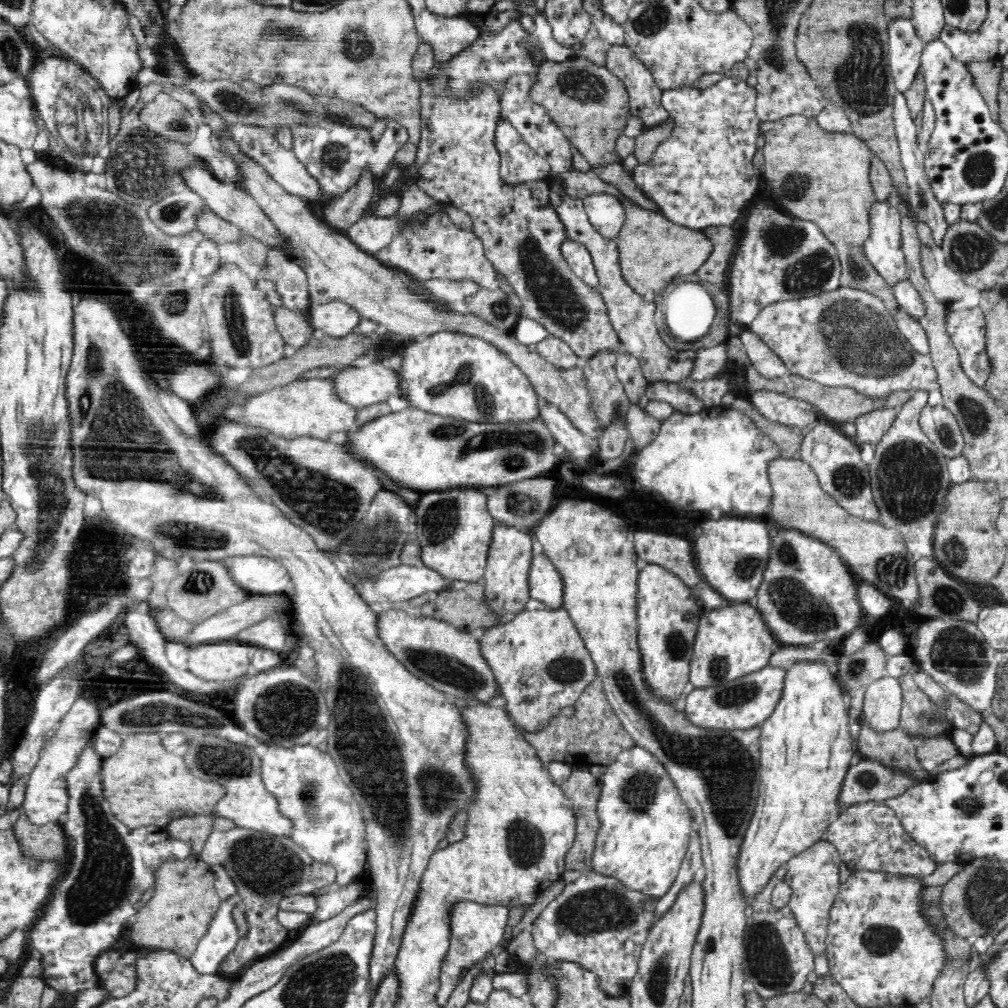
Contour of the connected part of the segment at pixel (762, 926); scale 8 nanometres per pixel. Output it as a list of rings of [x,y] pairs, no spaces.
[[[774,878],[768,880],[766,886],[754,898],[750,898],[744,930],[743,974],[748,987],[758,992],[763,1000],[801,991],[808,974],[815,970],[815,954],[808,947],[806,937],[788,906],[784,909],[772,906],[772,892],[776,884],[778,882]]]

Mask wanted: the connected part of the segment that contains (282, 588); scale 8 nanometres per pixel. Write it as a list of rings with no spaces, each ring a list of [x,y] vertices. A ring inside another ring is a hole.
[[[234,555],[230,558],[231,576],[251,594],[293,594],[287,570],[280,562],[266,556]]]

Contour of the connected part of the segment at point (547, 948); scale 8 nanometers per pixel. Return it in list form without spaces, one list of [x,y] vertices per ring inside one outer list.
[[[588,870],[582,872],[575,882],[566,884],[562,893],[552,900],[545,910],[542,910],[534,920],[532,937],[537,947],[544,951],[544,955],[579,964],[584,970],[593,972],[597,975],[599,988],[606,993],[606,996],[620,999],[630,990],[632,978],[637,972],[641,947],[656,920],[655,900],[647,900],[646,893],[639,893],[638,889],[626,888],[626,884],[621,884],[617,878]]]

